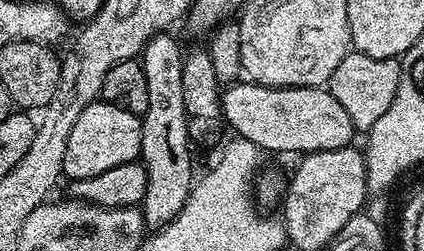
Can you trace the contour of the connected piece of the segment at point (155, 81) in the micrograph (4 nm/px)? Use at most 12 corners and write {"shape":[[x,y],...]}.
{"shape":[[155,35],[141,62],[149,109],[144,220],[172,223],[191,196],[184,48]]}

